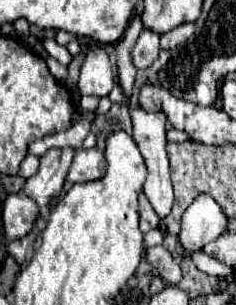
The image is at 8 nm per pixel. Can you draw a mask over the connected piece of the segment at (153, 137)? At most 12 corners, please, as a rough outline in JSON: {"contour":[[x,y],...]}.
{"contour":[[129,109],[147,163],[143,193],[163,219],[173,205],[167,115]]}

